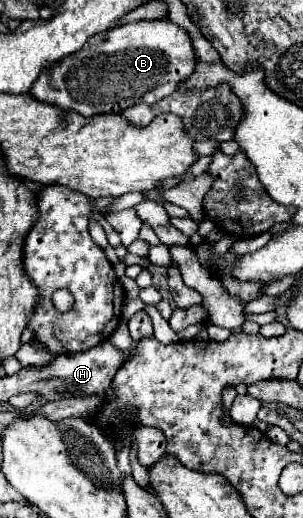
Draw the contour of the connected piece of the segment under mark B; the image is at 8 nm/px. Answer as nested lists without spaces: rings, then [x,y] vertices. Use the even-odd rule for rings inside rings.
[[[169,17],[155,21],[133,21],[91,37],[91,41],[87,41],[87,45],[83,45],[81,51],[63,57],[57,65],[51,67],[53,83],[45,83],[45,73],[43,73],[39,77],[43,83],[39,83],[37,79],[29,93],[39,101],[57,105],[61,109],[75,109],[85,117],[91,117],[95,113],[121,113],[123,109],[129,109],[135,103],[151,105],[171,95],[181,83],[185,83],[191,77],[191,73],[195,71],[195,63],[197,63],[197,53],[193,47],[193,39],[183,27],[171,23]]]

